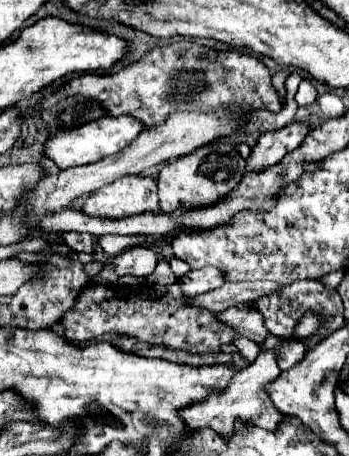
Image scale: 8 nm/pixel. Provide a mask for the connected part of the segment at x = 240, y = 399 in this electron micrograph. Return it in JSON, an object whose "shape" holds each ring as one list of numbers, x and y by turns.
{"shape":[[260,353,248,369,240,369,232,375,230,385,222,393,212,393,204,401,182,409,180,417,192,433,196,433,204,427,210,427,220,437,230,437,234,431,234,421,256,425,266,431,276,431,280,421,284,419,284,415,272,405,272,401,270,401,270,397,266,397,266,389,264,389,264,385,268,381,272,381,276,375,278,375,278,365,276,365,274,353]]}

